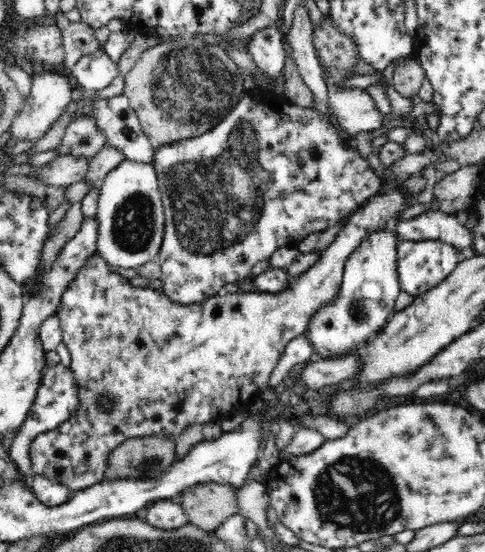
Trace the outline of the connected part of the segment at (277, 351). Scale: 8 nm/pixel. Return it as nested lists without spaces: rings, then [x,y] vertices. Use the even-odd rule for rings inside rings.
[[[394,183],[393,187],[385,191],[380,190],[377,195],[370,197],[370,199],[352,211],[345,219],[342,229],[337,233],[334,241],[324,250],[322,259],[312,269],[306,271],[304,275],[294,276],[294,281],[288,287],[288,291],[276,295],[257,290],[248,292],[237,291],[222,297],[210,297],[198,304],[180,305],[174,303],[166,294],[162,294],[157,290],[132,285],[132,283],[128,282],[129,279],[120,276],[116,271],[112,271],[100,257],[93,254],[86,261],[86,265],[80,269],[80,273],[78,273],[78,277],[76,277],[74,283],[68,285],[68,291],[62,295],[62,301],[60,301],[62,305],[60,305],[60,309],[57,312],[57,317],[60,318],[61,329],[63,331],[63,343],[68,347],[70,357],[72,358],[68,370],[72,374],[74,384],[76,384],[77,407],[69,414],[68,419],[64,423],[60,423],[60,425],[57,425],[54,429],[49,429],[47,432],[39,433],[29,443],[29,456],[34,474],[44,475],[49,479],[58,481],[62,486],[65,486],[72,492],[86,490],[103,481],[105,461],[108,454],[126,440],[148,436],[165,437],[169,440],[175,440],[180,433],[186,431],[188,426],[204,426],[205,424],[214,424],[216,422],[227,424],[229,421],[237,420],[240,416],[246,415],[250,407],[254,405],[254,401],[261,397],[260,393],[268,388],[268,383],[271,383],[272,373],[274,373],[279,360],[282,358],[287,344],[294,337],[304,334],[304,331],[308,329],[308,325],[311,324],[312,317],[320,309],[324,309],[326,305],[330,305],[331,301],[336,299],[336,293],[340,291],[340,285],[342,285],[344,267],[349,255],[356,249],[356,246],[369,231],[387,226],[390,219],[398,219],[400,213],[408,208],[408,199],[412,195],[406,188],[402,188],[402,185]],[[102,397],[105,397],[103,401],[110,401],[110,404],[112,404],[106,413],[101,412],[100,401],[102,401]]]

